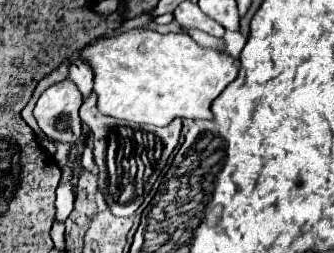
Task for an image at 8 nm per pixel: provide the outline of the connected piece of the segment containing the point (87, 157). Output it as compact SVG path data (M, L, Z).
M90 137L84 145L83 153L82 153L82 165L87 171L92 171L94 168L94 159L93 159L93 142Z

